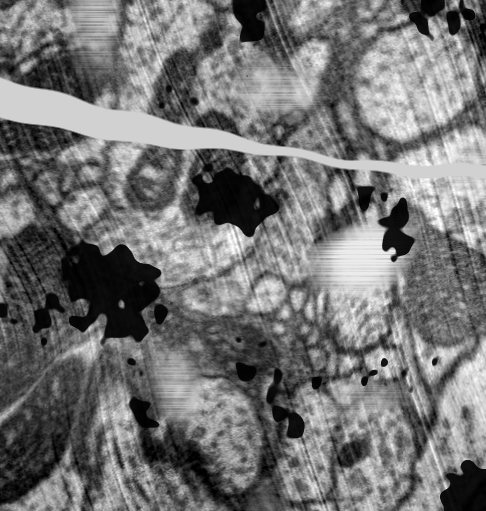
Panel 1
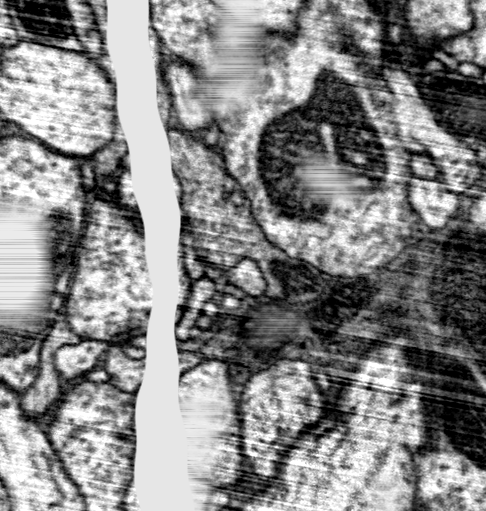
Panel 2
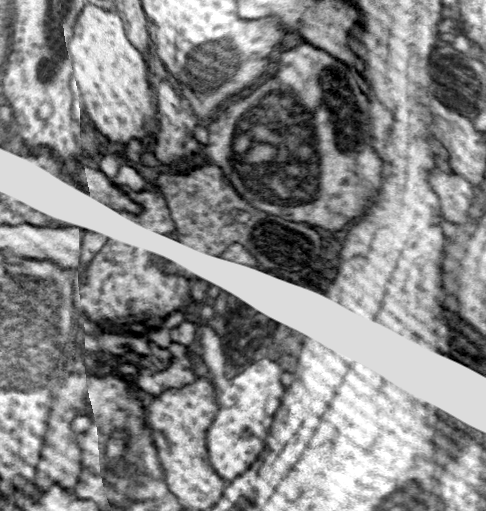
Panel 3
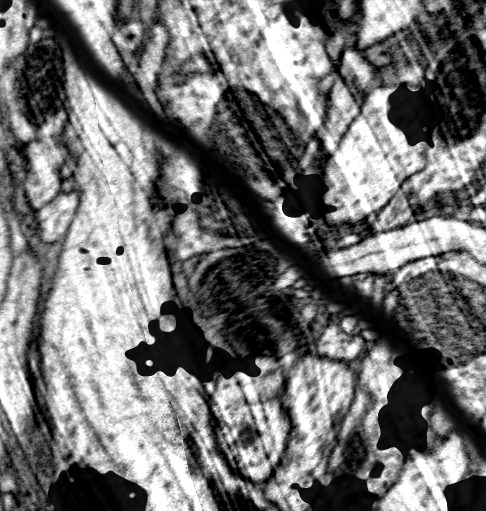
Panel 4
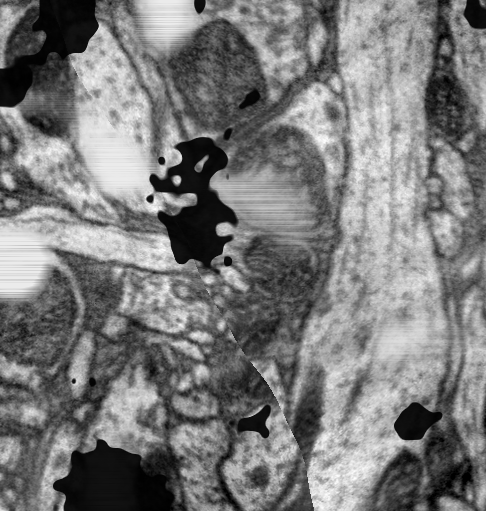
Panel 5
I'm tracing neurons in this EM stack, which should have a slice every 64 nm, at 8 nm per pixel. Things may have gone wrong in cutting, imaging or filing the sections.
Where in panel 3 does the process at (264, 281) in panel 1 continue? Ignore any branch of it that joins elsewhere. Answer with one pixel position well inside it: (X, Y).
(235, 254)

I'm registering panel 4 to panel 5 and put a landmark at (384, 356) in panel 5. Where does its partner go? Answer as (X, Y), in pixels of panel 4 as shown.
(100, 347)

